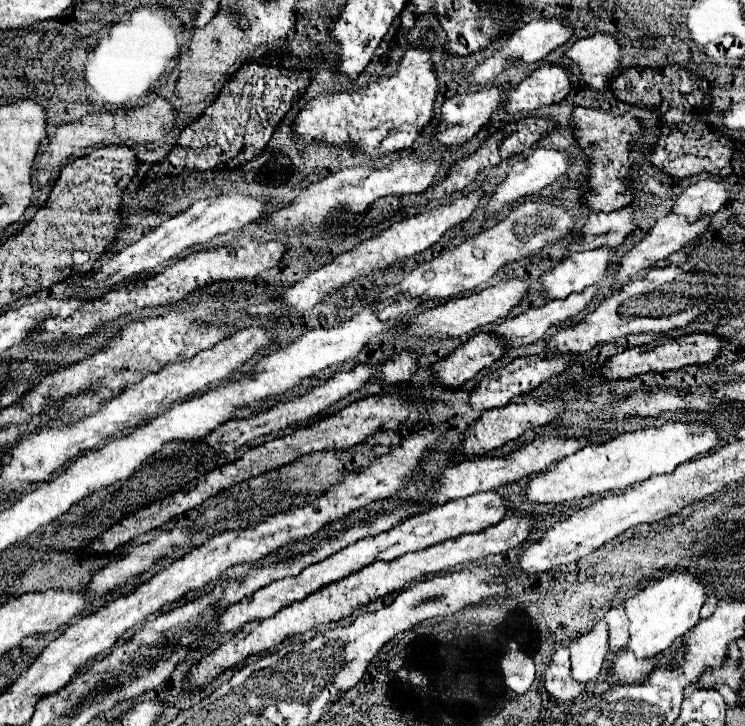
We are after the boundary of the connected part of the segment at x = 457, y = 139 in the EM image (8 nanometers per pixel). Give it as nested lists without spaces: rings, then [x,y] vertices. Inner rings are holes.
[[[499,86],[479,88],[469,94],[455,94],[441,106],[441,124],[433,148],[461,146],[491,118],[503,102]]]

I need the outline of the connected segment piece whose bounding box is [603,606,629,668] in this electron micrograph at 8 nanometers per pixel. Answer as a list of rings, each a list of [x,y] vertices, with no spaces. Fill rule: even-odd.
[[[615,606],[605,614],[605,622],[609,624],[609,654],[605,660],[605,668],[609,666],[609,660],[615,652],[619,652],[621,648],[627,646],[627,616],[623,612],[623,606]]]

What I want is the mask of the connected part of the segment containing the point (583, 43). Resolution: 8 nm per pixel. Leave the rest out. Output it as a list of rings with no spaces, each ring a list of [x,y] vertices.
[[[595,34],[577,40],[567,52],[575,64],[579,64],[581,80],[589,88],[603,90],[609,84],[611,74],[621,64],[621,46],[611,34]]]

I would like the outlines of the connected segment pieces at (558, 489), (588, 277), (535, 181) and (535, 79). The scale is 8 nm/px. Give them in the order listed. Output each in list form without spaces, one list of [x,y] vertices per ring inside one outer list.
[[[667,420],[661,426],[651,426],[635,432],[625,432],[611,438],[605,444],[591,444],[583,450],[563,458],[551,466],[545,474],[537,474],[527,484],[527,496],[531,502],[571,502],[575,498],[601,494],[615,488],[627,488],[635,482],[643,482],[655,474],[671,474],[679,464],[693,460],[717,446],[717,428],[709,422],[675,422]]]
[[[595,248],[589,252],[575,252],[561,260],[549,274],[541,278],[547,298],[565,298],[571,292],[581,292],[587,286],[601,282],[607,276],[613,248]]]
[[[535,148],[531,156],[527,156],[525,160],[517,162],[511,172],[507,174],[507,178],[495,188],[487,210],[489,212],[499,212],[503,206],[519,200],[521,196],[531,196],[539,190],[543,190],[545,186],[549,186],[551,182],[555,182],[559,176],[563,176],[571,166],[575,164],[575,158],[569,152],[561,152],[561,150],[553,150],[553,148]]]
[[[545,62],[541,68],[533,70],[533,74],[527,76],[515,90],[507,94],[507,110],[527,112],[563,100],[573,88],[569,78],[571,78],[569,66]]]

